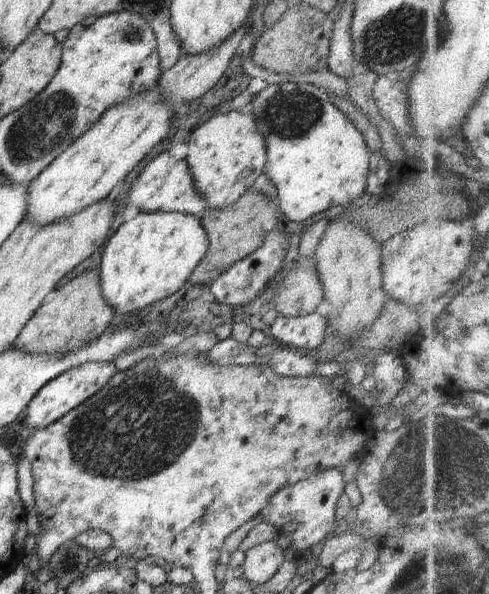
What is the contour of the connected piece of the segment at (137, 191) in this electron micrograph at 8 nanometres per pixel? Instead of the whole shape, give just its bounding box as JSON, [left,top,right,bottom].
[127,152,207,217]

